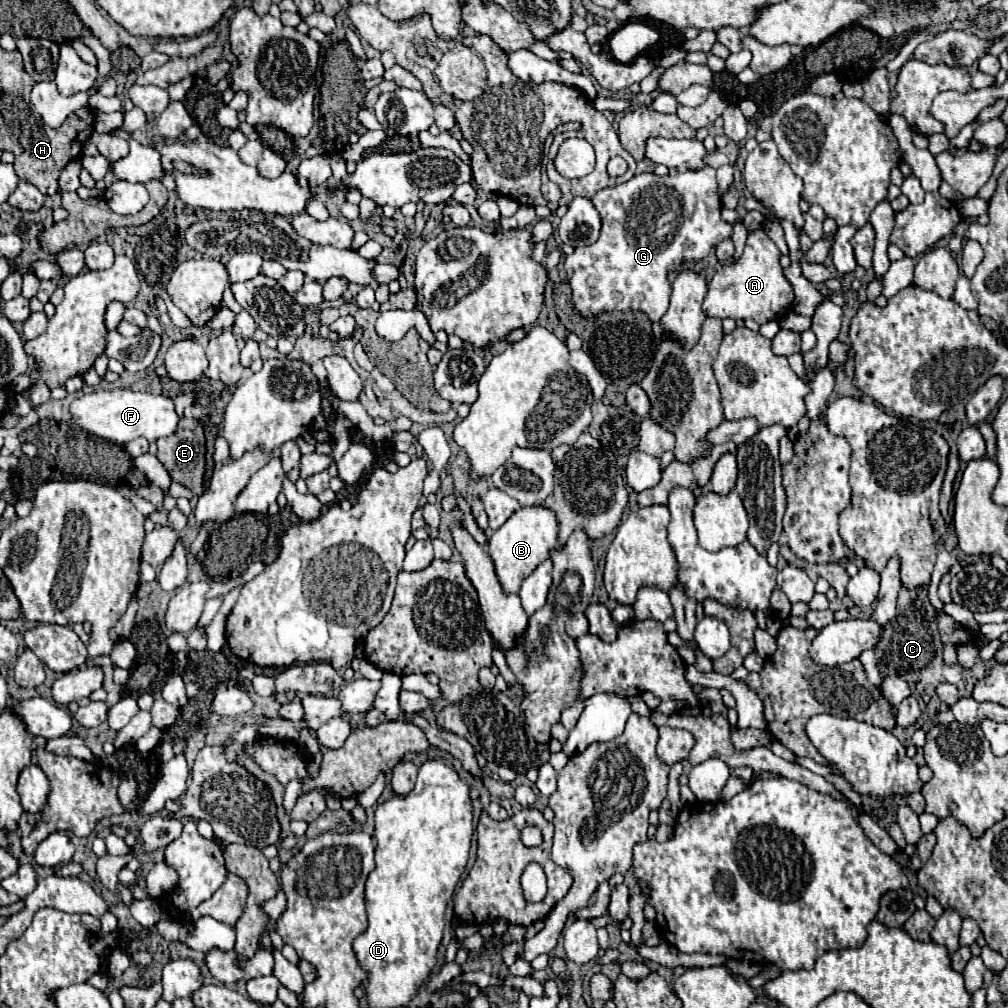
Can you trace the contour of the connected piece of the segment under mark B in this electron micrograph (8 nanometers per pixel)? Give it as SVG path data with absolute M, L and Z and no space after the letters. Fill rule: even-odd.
M535 505L521 507L497 531L491 533L487 553L495 565L497 579L505 593L517 593L523 579L531 575L539 563L549 559L551 551L557 549L557 529L559 523L555 513L543 505Z

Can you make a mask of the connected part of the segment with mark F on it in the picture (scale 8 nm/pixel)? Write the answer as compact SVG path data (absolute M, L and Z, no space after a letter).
M97 389L93 393L87 393L71 403L71 415L73 423L83 431L103 437L107 441L115 441L119 445L125 445L127 441L133 441L137 437L145 437L147 441L169 437L177 431L179 423L179 415L175 413L171 397L153 393L135 393L129 389L113 389L113 391Z

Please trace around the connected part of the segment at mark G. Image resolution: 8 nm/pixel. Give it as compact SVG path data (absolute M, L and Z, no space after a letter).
M713 167L665 177L655 173L639 173L623 185L597 191L593 205L597 207L603 221L597 243L589 247L577 247L571 255L565 257L565 273L573 291L573 309L581 317L595 319L599 313L607 311L639 309L647 313L653 323L657 323L669 307L671 283L667 275L677 271L685 261L697 263L705 259L719 241L729 239L733 233L733 225L721 219L723 205Z

